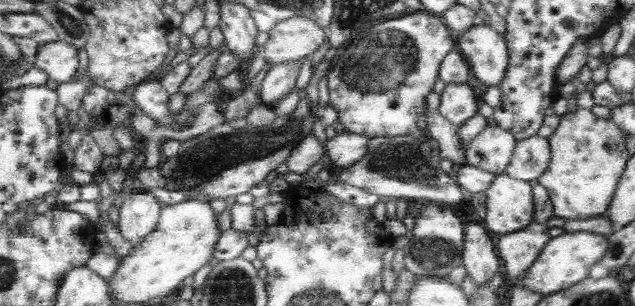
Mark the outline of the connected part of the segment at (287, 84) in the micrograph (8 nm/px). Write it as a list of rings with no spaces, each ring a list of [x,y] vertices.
[[[291,61],[273,65],[260,87],[262,102],[273,109],[281,99],[289,95],[297,85],[301,64],[301,61]]]

